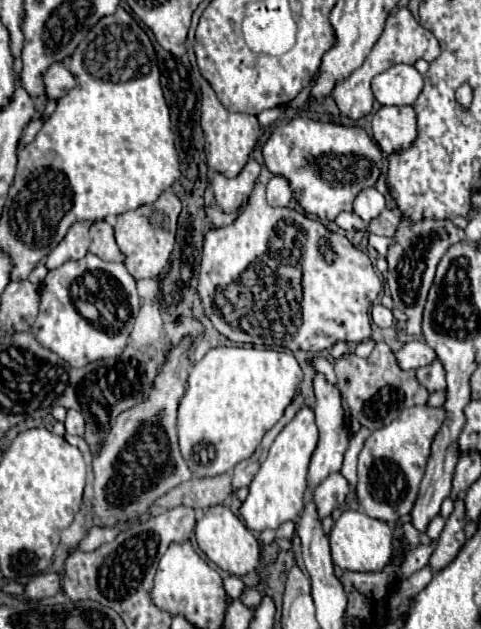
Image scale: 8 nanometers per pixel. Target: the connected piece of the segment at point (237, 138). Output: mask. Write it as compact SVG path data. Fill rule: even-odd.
M197 75L197 81L201 85L201 129L205 135L205 155L207 155L207 165L213 167L215 171L223 173L225 177L235 177L247 163L259 135L261 127L255 115L245 115L245 113L229 113L219 99L215 97L215 91L211 85Z

